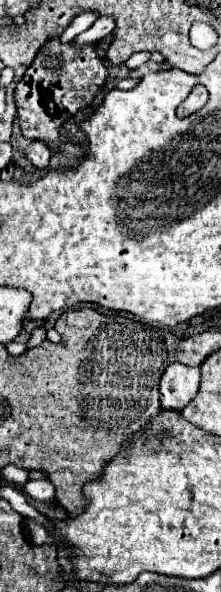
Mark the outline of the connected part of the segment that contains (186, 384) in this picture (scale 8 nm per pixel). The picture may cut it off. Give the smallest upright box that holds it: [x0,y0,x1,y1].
[160,364,200,412]

